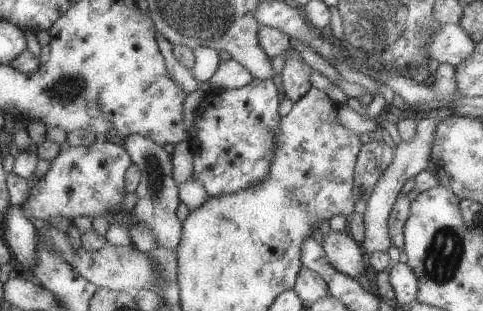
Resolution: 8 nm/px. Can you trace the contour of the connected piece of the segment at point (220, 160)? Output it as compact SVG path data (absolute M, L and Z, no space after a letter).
M253 78L245 86L236 89L210 89L206 93L195 112L195 134L188 141L193 153L193 177L201 182L210 197L250 189L268 178L276 151L276 131L281 118L279 104L282 99L273 79Z

